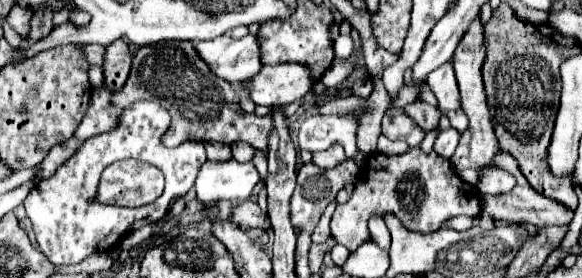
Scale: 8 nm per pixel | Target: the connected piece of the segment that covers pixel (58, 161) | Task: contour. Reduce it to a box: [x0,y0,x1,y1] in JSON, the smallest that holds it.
[32,40,274,182]

